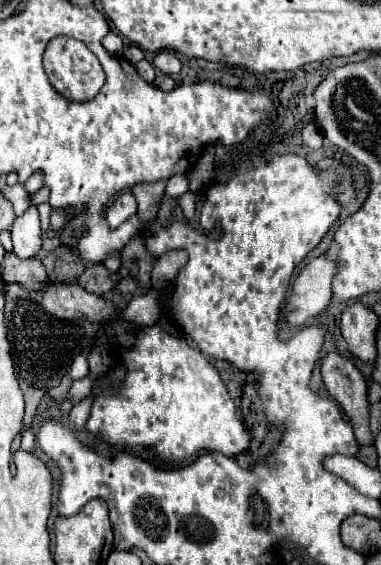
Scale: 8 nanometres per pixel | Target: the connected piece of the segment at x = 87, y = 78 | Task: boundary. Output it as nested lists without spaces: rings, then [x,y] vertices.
[[[58,36],[58,38],[50,40],[50,44],[46,46],[44,70],[46,70],[48,78],[50,78],[50,84],[64,98],[70,98],[70,100],[90,100],[90,98],[94,98],[100,92],[100,88],[106,82],[106,74],[102,70],[98,58],[89,48],[79,40],[64,38],[64,36]]]

